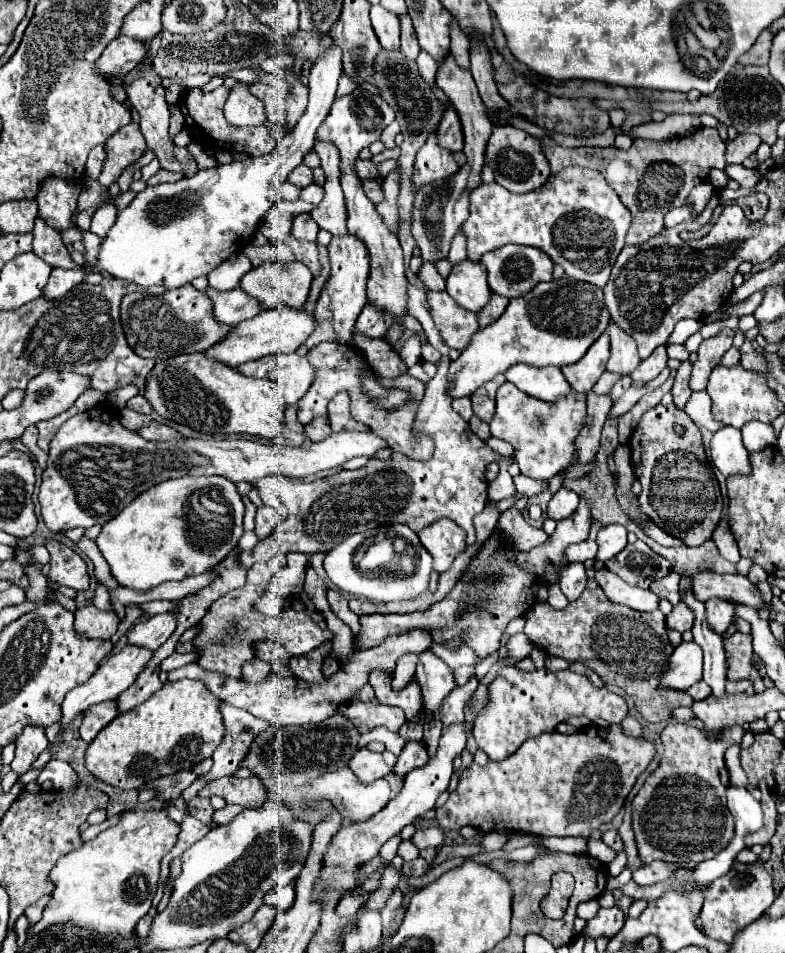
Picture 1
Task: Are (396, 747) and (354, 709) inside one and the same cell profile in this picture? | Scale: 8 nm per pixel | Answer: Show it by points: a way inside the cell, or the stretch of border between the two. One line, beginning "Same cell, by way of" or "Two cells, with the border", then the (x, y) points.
Two cells, with the border (361, 734), (367, 733), (368, 731), (371, 731), (372, 729), (375, 729), (379, 726), (383, 726), (383, 728), (389, 729), (393, 732), (398, 732)

